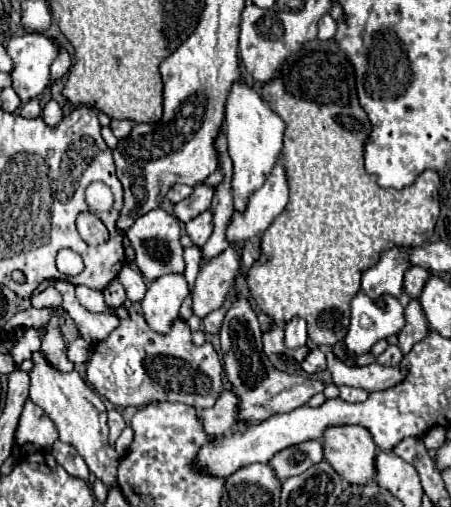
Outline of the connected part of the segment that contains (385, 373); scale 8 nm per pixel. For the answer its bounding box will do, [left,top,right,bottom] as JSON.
[323,348,403,392]

